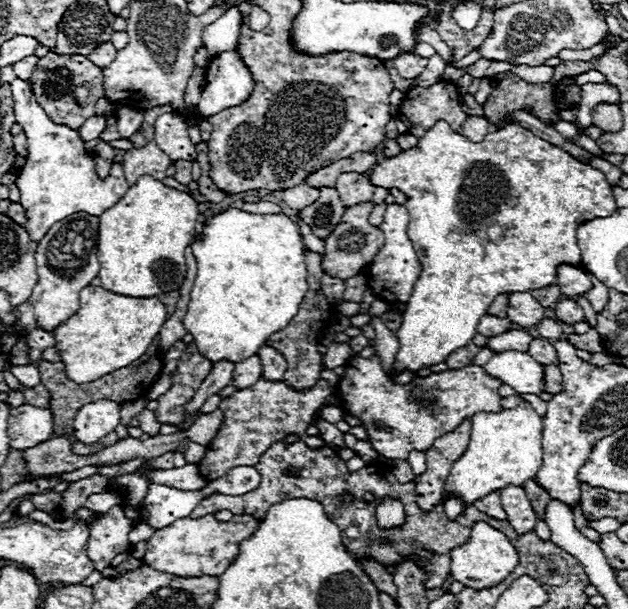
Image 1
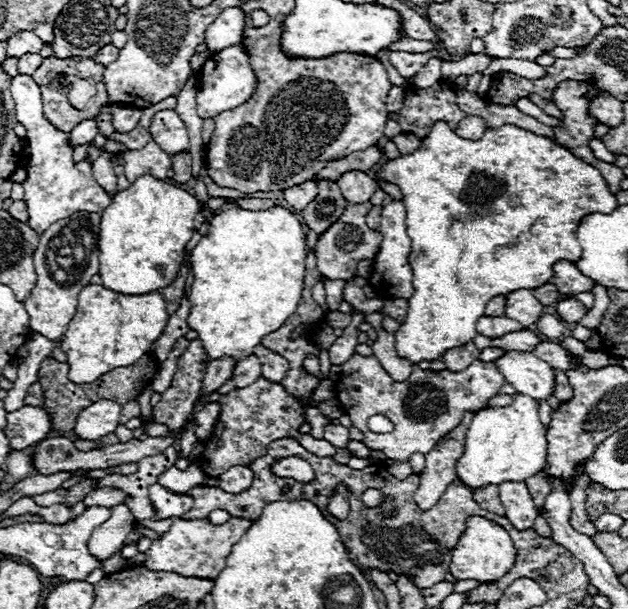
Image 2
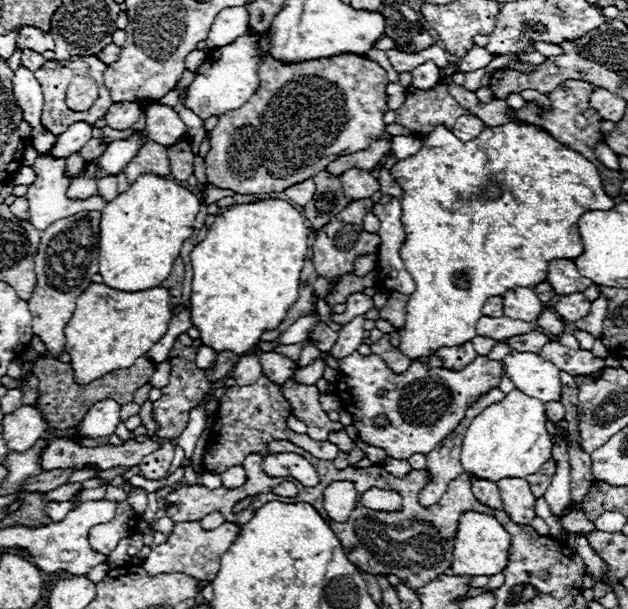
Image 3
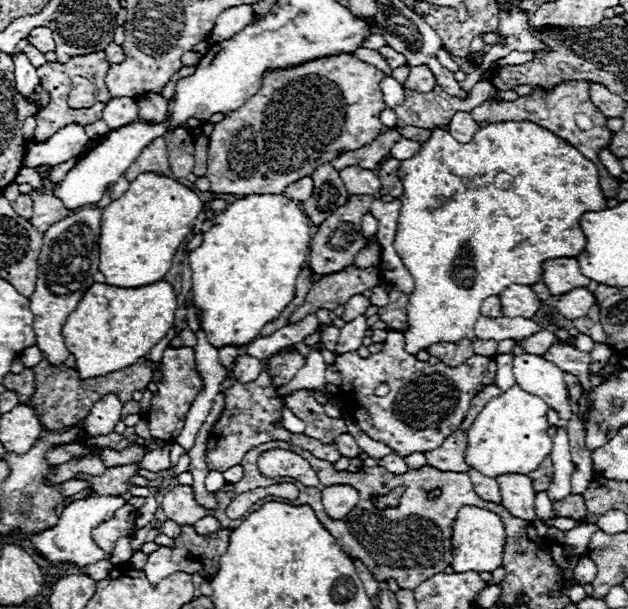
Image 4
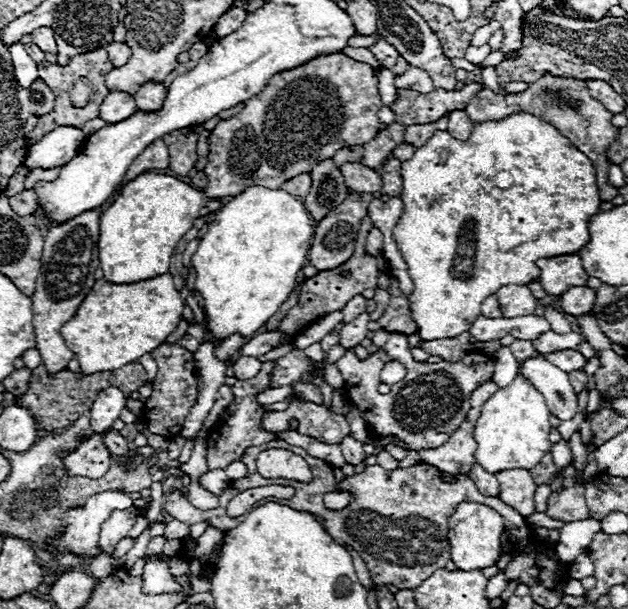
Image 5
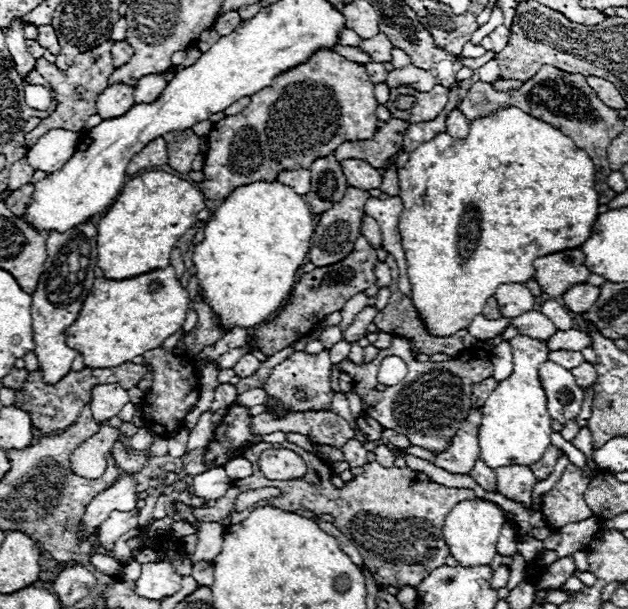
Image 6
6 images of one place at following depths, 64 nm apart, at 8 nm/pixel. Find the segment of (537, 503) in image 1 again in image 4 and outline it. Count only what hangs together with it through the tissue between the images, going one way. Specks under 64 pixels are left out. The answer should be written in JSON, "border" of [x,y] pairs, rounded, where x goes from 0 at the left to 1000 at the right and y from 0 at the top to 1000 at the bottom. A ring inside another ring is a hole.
{"border":[[[866,755],[866,762],[860,762],[860,768],[854,775],[844,775],[841,785],[847,785],[847,798],[854,808],[869,808],[876,791],[882,782],[882,768],[879,768],[879,755]]]}

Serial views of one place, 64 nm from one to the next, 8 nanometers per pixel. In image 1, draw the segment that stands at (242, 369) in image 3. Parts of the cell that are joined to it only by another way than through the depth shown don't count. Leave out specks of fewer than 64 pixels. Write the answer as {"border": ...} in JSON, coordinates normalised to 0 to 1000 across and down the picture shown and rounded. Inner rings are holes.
{"border":[[[398,585],[395,591],[376,598],[369,634],[376,634],[379,640],[382,640],[382,637],[395,637],[395,634],[401,634],[414,617],[417,617],[417,598],[414,598],[411,585]]]}

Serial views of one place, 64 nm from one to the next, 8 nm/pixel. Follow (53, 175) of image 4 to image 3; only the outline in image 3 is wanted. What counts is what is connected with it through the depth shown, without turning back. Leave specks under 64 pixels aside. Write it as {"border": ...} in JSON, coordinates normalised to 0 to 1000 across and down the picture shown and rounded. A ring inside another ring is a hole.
{"border":[[[124,250],[115,253],[105,261],[105,289],[121,287],[134,273],[135,263]]]}

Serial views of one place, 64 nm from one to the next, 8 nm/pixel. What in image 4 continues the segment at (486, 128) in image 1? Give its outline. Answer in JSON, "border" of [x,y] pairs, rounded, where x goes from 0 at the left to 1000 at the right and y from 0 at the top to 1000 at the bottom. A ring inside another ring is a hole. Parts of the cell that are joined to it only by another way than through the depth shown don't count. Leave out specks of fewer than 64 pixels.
{"border":[[[729,184],[729,187],[720,194],[720,200],[713,204],[713,217],[717,217],[726,230],[732,230],[732,233],[745,233],[745,230],[755,227],[755,220],[761,217],[764,207],[768,207],[768,204],[758,200],[745,184]]]}

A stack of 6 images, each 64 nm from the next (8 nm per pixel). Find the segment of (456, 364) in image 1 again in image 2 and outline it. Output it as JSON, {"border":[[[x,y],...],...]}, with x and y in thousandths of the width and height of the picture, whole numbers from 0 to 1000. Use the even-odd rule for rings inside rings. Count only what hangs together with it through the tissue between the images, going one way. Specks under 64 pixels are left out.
{"border":[[[745,562],[736,571],[713,575],[704,585],[704,591],[707,591],[707,598],[710,598],[713,608],[739,608],[745,598],[752,598],[755,591],[761,591],[761,585],[764,585],[764,575],[755,568],[755,562]]]}

